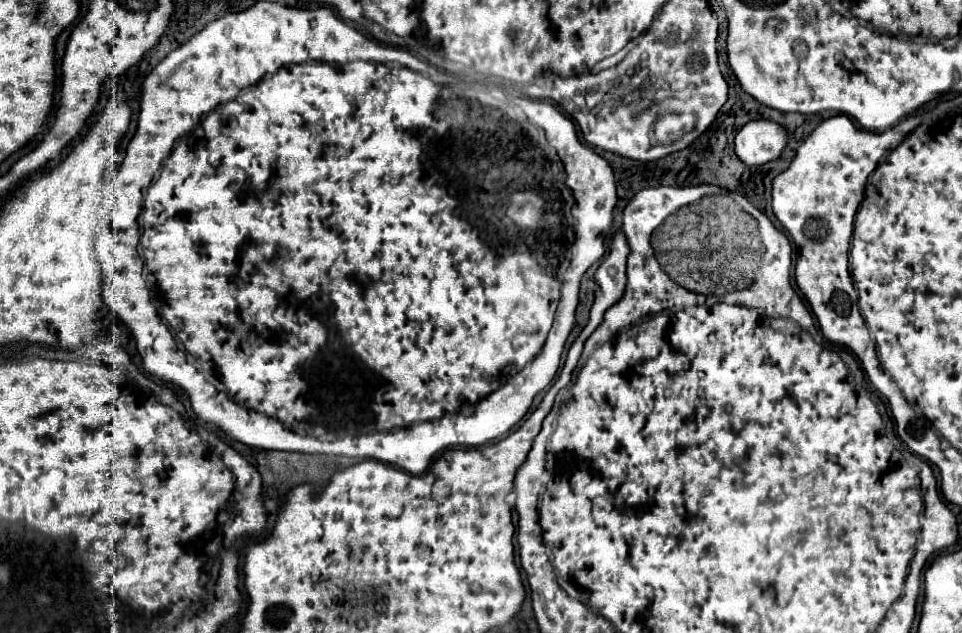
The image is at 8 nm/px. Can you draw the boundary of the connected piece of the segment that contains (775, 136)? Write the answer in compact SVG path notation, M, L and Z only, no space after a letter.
M751 120L735 136L735 154L745 166L761 166L781 156L787 132L773 120Z

